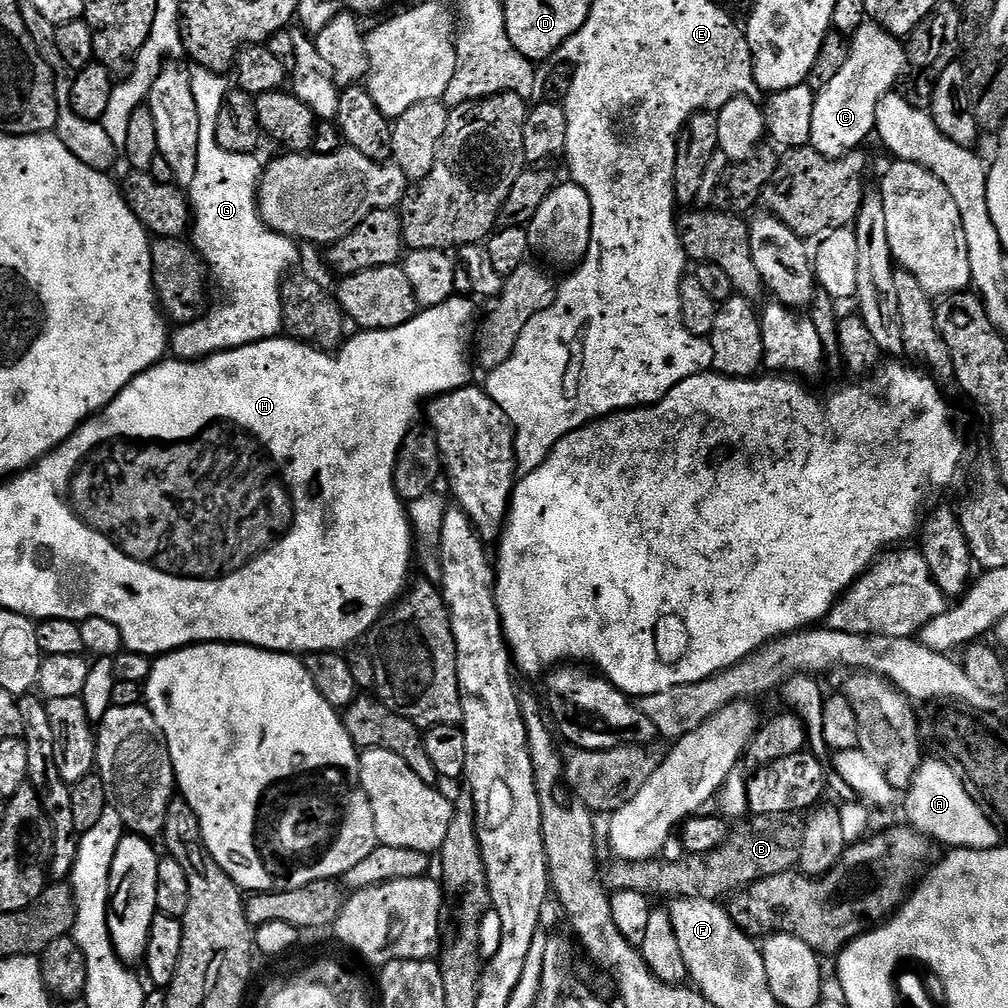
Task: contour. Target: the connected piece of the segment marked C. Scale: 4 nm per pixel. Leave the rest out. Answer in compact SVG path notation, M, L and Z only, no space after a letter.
M866 22L856 31L856 35L851 37L846 66L842 66L842 71L830 81L830 86L816 93L811 147L815 148L818 154L843 158L846 153L857 151L861 147L860 143L868 135L871 137L875 133L875 107L883 101L885 95L897 87L906 67L904 48L900 44L903 43L897 37L891 36L875 22Z

